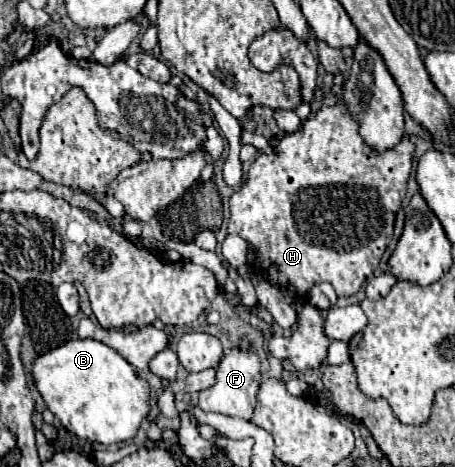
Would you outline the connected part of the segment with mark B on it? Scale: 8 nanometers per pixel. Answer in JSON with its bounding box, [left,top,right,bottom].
[33,340,149,446]

